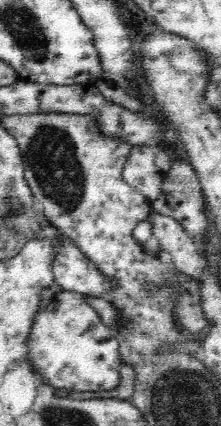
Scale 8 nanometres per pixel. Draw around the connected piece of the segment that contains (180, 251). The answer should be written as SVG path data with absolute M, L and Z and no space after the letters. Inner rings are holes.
M151 212L145 221L153 225L153 236L162 249L173 257L177 271L200 282L205 259L194 238L185 231L185 228L173 218L155 212Z

